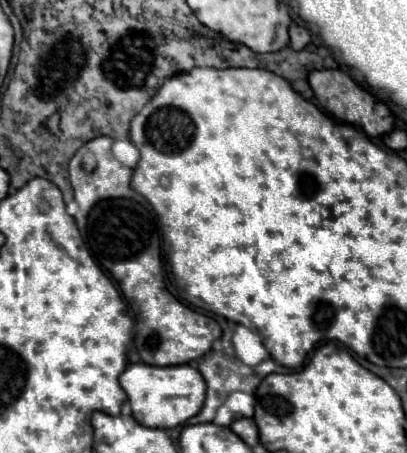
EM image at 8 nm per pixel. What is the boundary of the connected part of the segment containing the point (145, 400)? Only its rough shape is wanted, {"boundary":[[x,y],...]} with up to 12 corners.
{"boundary":[[128,364],[132,416],[174,428],[196,416],[206,382],[190,364]]}

